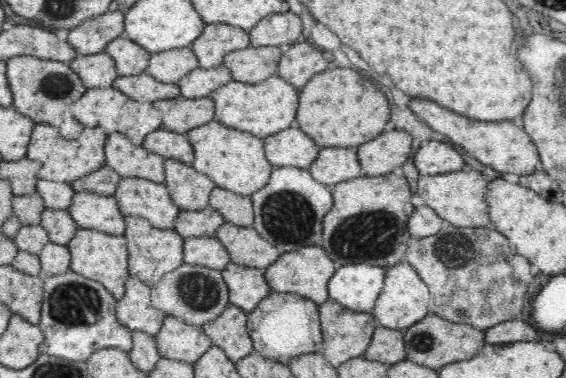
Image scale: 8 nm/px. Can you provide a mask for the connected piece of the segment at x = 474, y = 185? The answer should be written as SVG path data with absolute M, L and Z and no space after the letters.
M459 171L432 174L418 180L417 193L422 197L426 206L436 211L443 220L455 227L485 227L490 223L488 217L488 202L486 201L487 185L489 181L482 178L480 172Z

